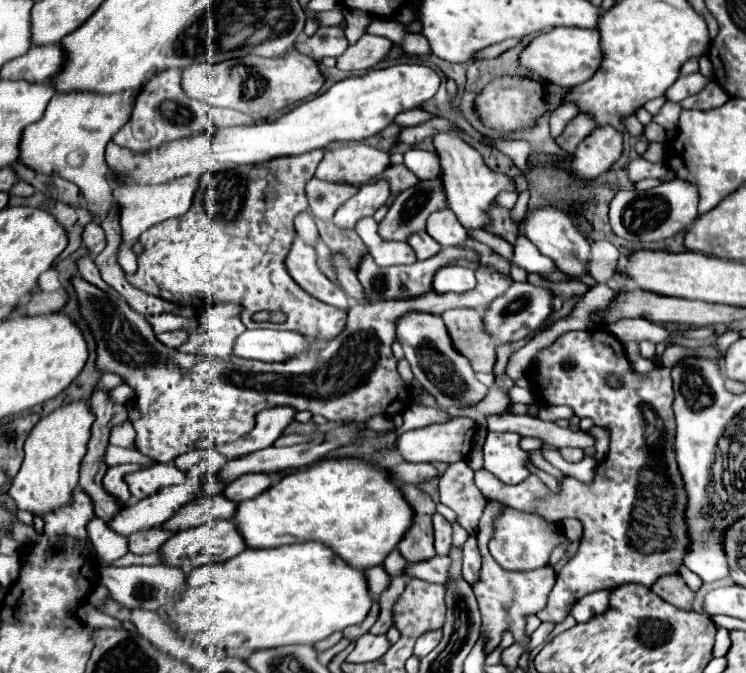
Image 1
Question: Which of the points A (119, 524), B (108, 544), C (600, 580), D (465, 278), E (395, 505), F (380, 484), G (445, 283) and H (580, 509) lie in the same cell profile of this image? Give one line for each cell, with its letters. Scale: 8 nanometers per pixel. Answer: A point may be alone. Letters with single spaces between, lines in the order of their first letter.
A
B
C H
D G
E F

